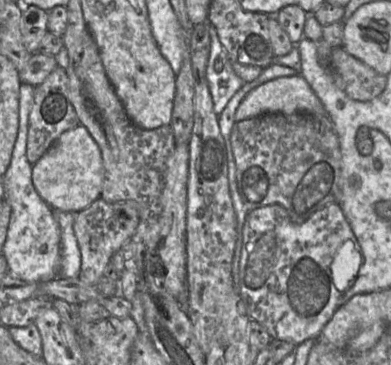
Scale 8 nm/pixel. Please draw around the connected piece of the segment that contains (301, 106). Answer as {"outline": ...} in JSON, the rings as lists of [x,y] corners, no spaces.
{"outline":[[[300,74],[279,77],[265,82],[251,90],[238,106],[235,113],[235,120],[238,122],[266,113],[281,113],[286,115],[315,114],[329,116],[317,95]]]}

